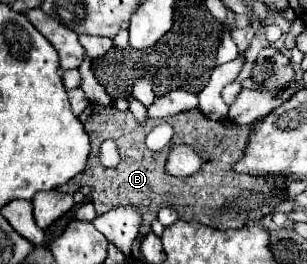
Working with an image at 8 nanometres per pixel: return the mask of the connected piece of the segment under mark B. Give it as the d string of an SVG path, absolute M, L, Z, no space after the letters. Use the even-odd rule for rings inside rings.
M89 105L81 115L79 115L79 121L83 123L89 139L91 139L91 157L89 157L89 165L85 167L83 173L79 173L77 177L73 177L71 181L67 181L65 185L57 187L59 191L63 193L75 193L79 187L87 185L91 187L91 195L89 195L89 201L95 205L95 211L101 215L105 211L111 211L115 207L137 207L139 209L139 215L141 215L141 231L139 231L139 237L137 237L137 243L143 241L143 237L151 231L151 221L157 219L157 213L159 209L163 207L173 207L179 217L183 221L189 221L189 223L201 223L201 225L207 225L207 227L219 227L219 229L237 229L237 227L243 227L247 225L249 221L257 221L257 217L263 217L263 215L269 215L273 213L273 209L277 205L281 205L283 201L287 201L287 193L285 193L285 187L287 187L287 179L263 179L263 177L251 177L251 175L241 175L241 173L235 173L233 171L233 163L237 163L243 155L245 155L245 147L249 143L249 133L253 133L253 127L259 123L251 123L251 125L237 125L235 121L231 119L219 119L219 121L213 121L209 117L205 117L201 113L201 109L189 109L189 111L183 111L183 113L177 113L173 117L167 117L165 121L169 121L169 125L175 129L175 135L171 139L171 145L175 143L189 143L197 149L197 153L201 155L203 159L203 169L201 173L195 173L193 177L171 177L165 173L165 161L167 161L167 151L169 147L165 147L163 151L149 151L147 145L145 145L145 137L151 133L151 129L157 125L155 119L147 119L145 123L139 123L133 113L129 111L119 111L117 107L113 105L107 105L107 107L101 107L101 105ZM105 139L111 139L117 143L117 149L119 149L119 155L121 155L121 161L117 167L109 169L109 167L103 167L99 161L97 161L97 151L99 151L99 145L105 141Z

